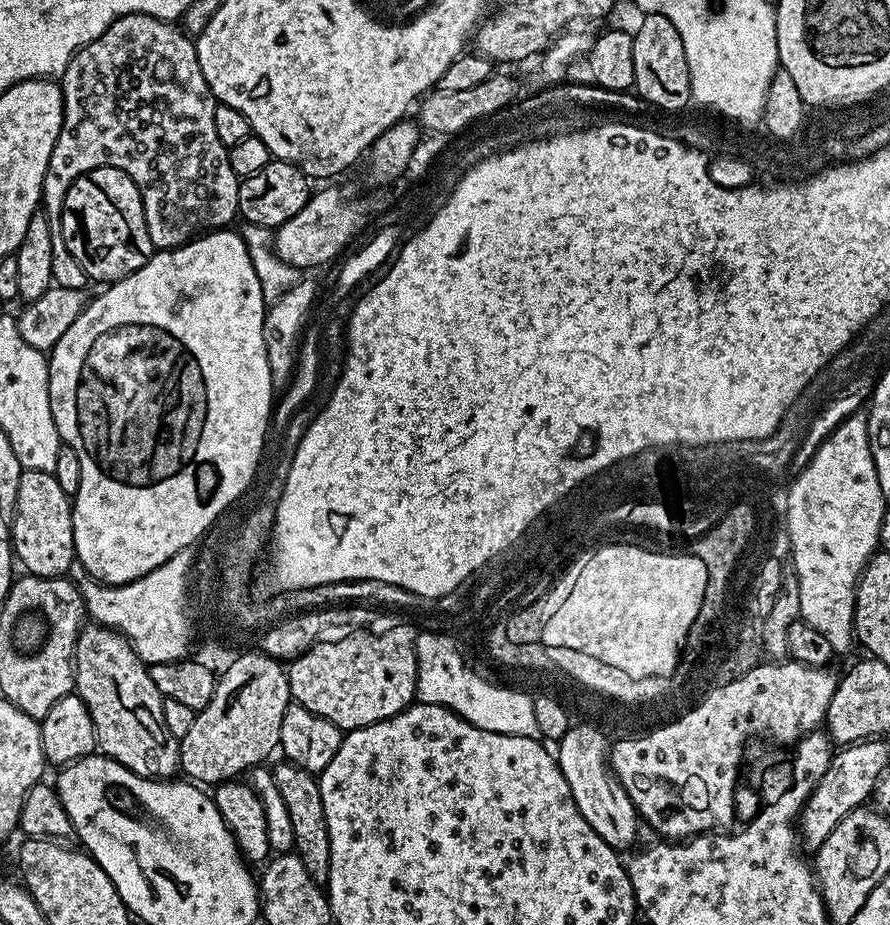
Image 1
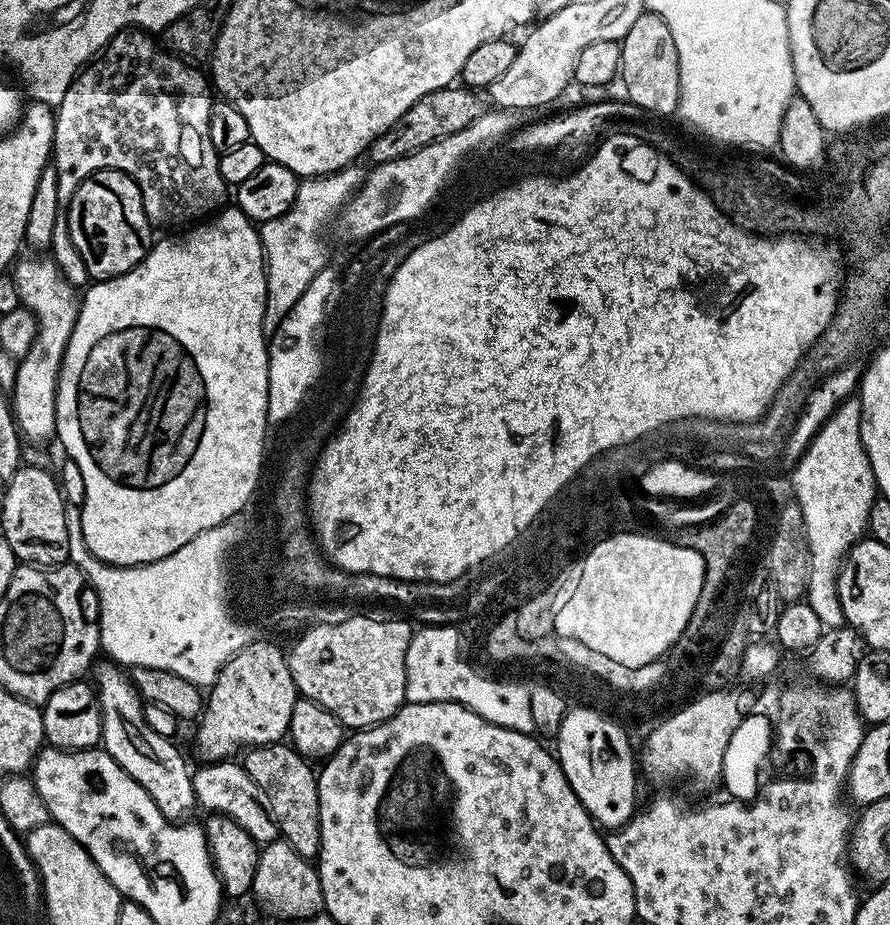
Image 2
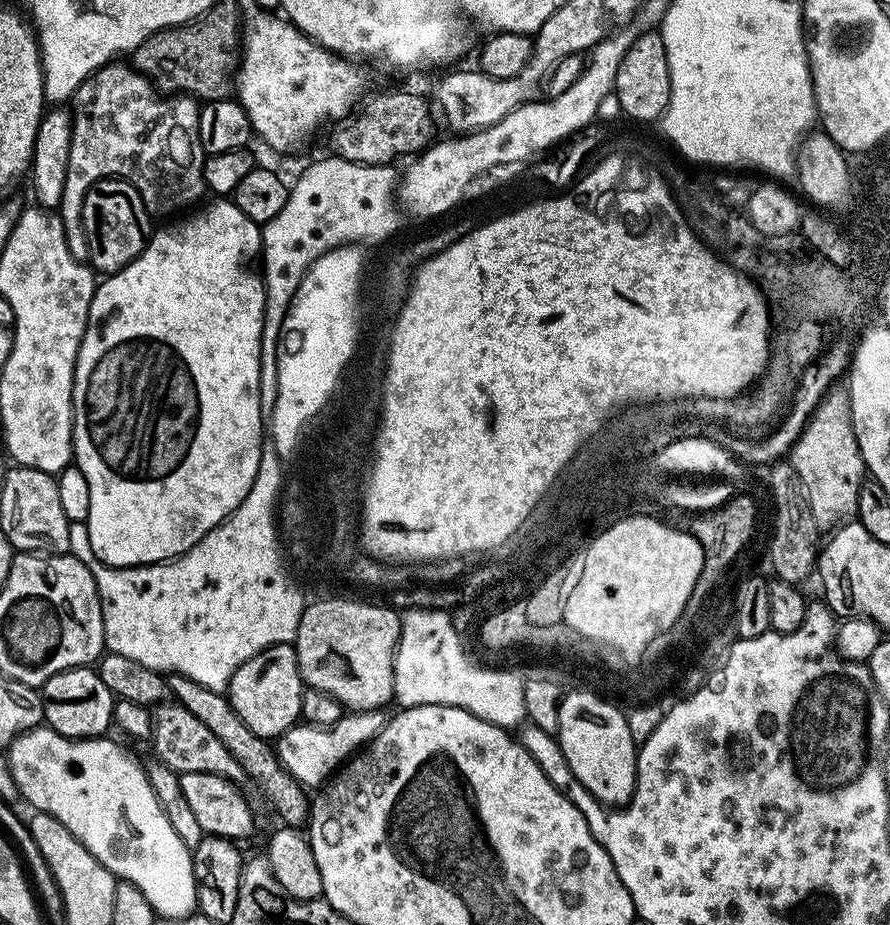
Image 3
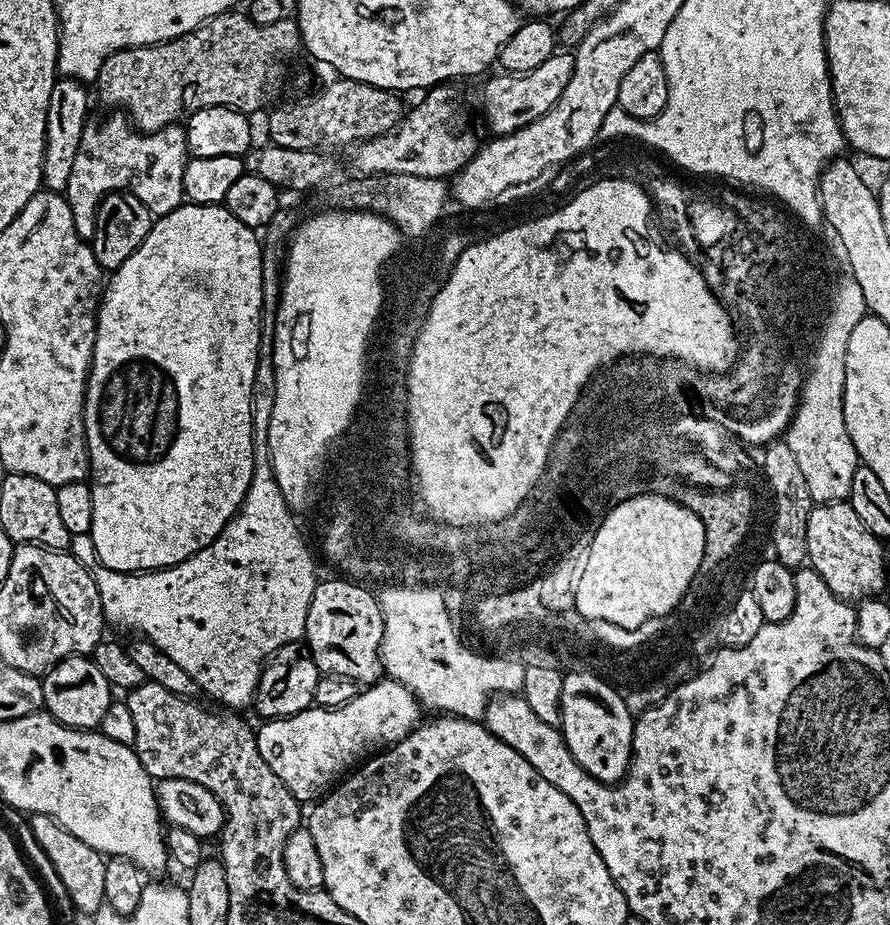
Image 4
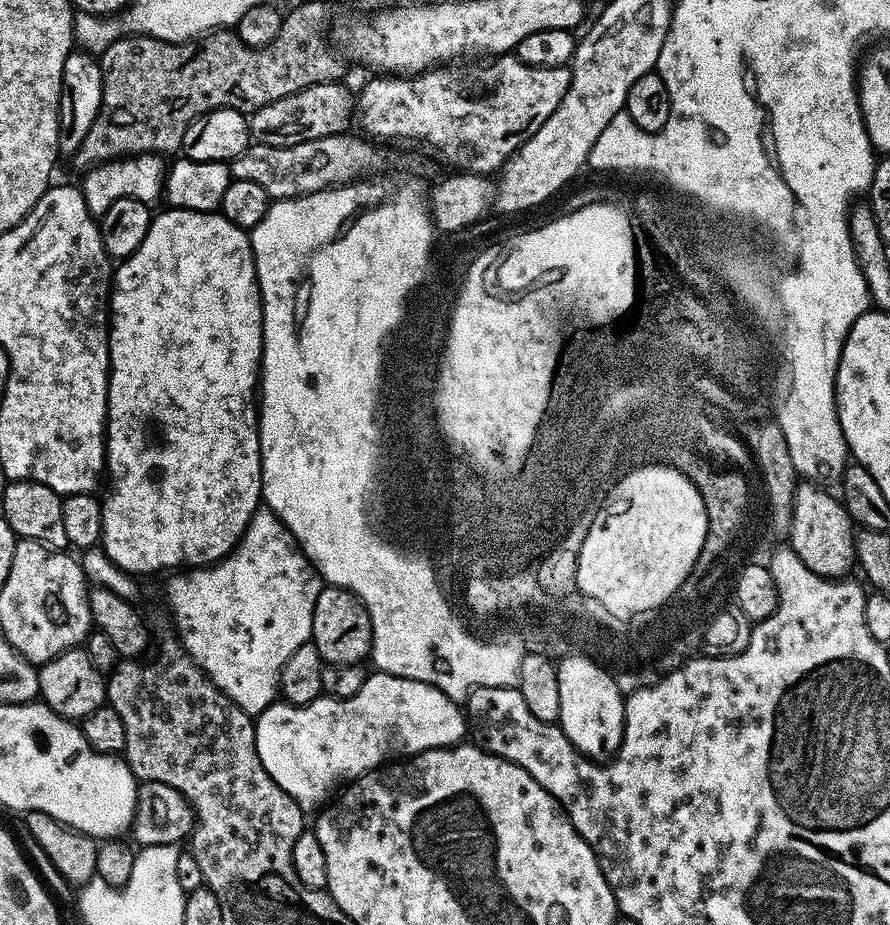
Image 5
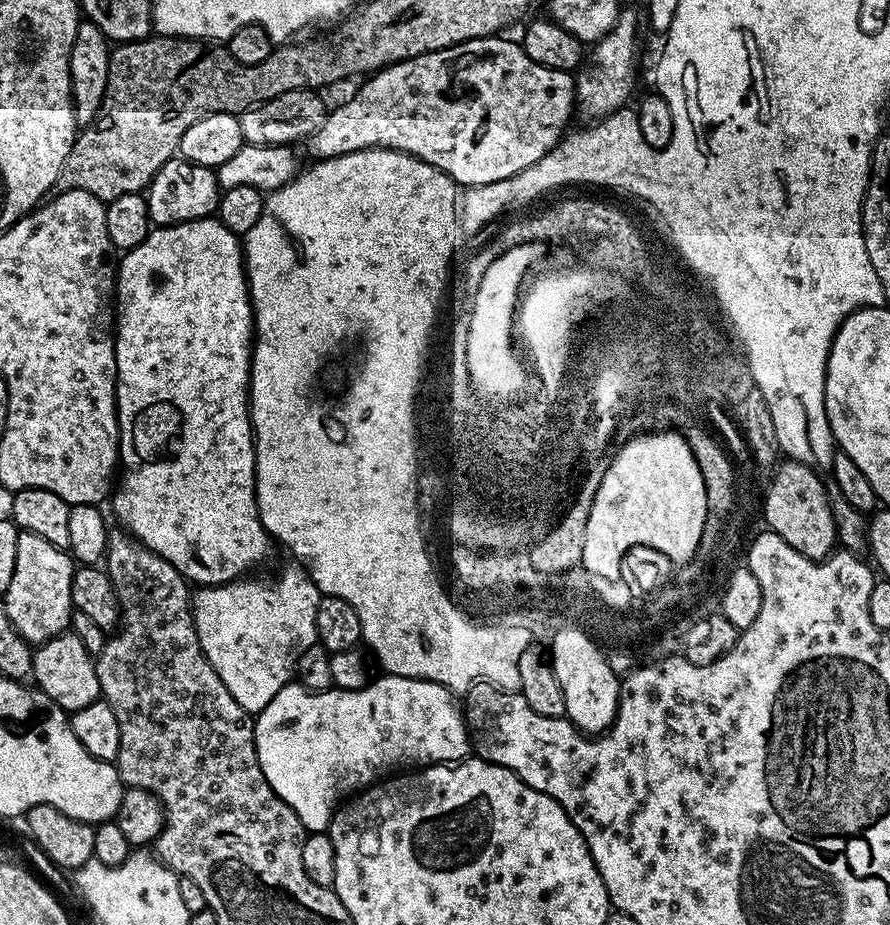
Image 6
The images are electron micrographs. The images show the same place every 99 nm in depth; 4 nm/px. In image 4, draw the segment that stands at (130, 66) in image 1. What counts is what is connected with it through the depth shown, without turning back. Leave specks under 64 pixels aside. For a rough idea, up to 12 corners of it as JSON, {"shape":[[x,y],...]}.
{"shape":[[89,119],[66,189],[86,241],[109,192],[156,218],[186,200],[179,123]]}

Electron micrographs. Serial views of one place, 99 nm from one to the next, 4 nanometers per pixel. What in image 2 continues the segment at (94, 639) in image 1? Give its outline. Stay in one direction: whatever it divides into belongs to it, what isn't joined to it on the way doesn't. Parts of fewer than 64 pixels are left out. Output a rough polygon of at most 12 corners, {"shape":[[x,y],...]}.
{"shape":[[95,669],[103,751],[173,822],[198,805],[192,772],[154,734],[129,673]]}

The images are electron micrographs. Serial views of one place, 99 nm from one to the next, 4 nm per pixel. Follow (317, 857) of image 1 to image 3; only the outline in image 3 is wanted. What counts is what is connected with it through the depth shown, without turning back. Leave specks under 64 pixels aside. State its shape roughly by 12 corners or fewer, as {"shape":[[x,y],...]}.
{"shape":[[167,677],[171,699],[234,754],[290,828],[307,825],[309,793],[227,695]]}

